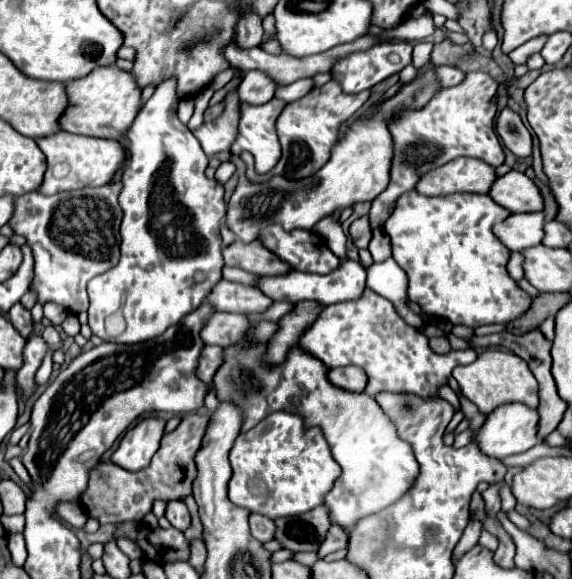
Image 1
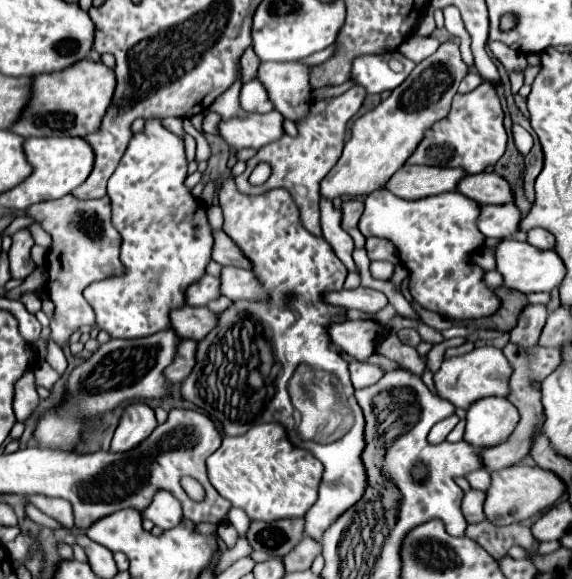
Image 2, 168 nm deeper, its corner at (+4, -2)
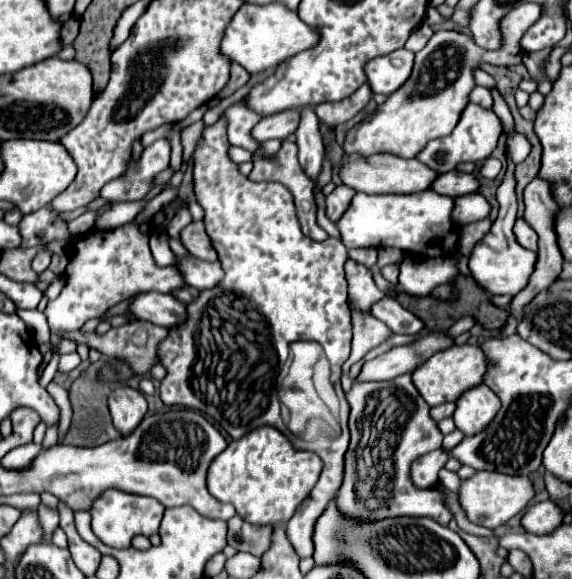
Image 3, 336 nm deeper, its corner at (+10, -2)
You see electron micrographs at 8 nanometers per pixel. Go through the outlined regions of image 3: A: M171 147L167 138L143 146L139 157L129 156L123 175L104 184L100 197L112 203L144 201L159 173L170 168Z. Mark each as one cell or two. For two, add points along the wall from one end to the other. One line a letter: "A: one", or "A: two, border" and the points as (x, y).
A: one

